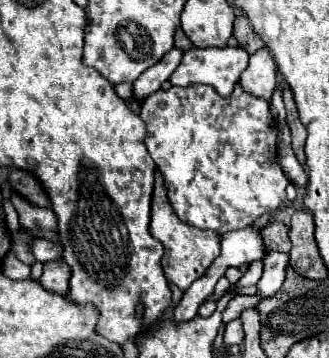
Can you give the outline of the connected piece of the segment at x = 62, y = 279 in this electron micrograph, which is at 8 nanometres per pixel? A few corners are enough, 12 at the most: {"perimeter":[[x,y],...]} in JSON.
{"perimeter":[[45,263],[41,283],[51,293],[69,293],[69,265]]}

